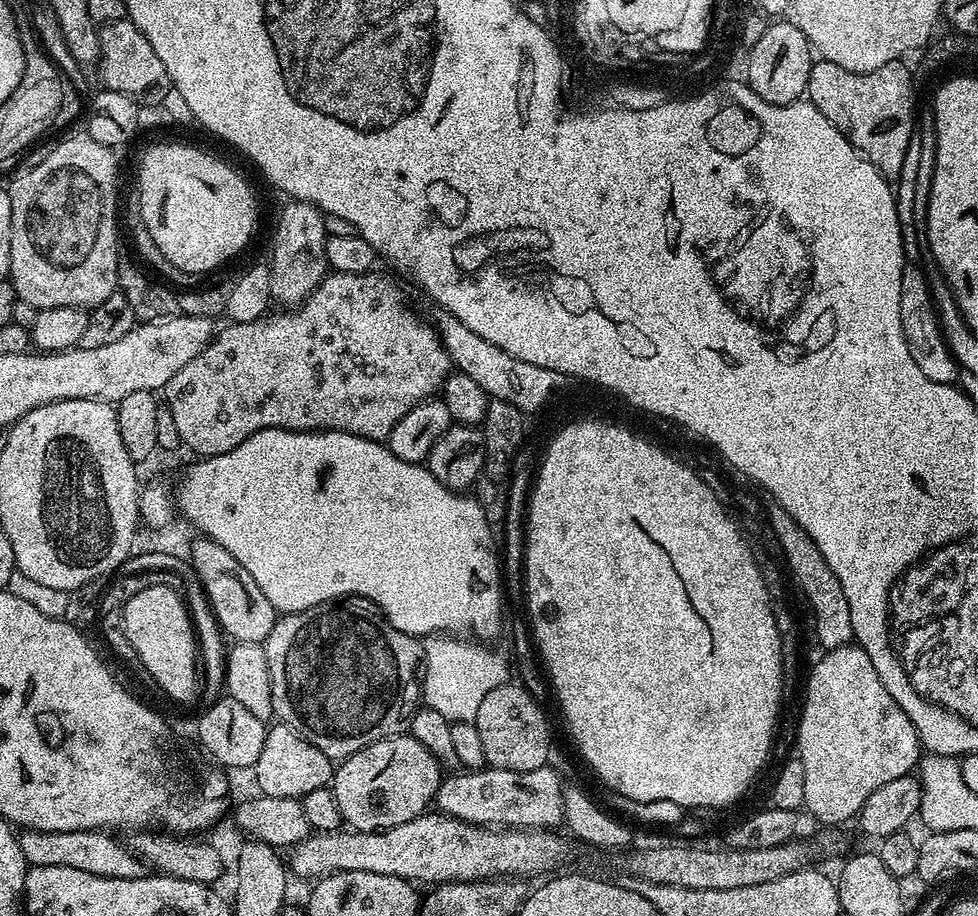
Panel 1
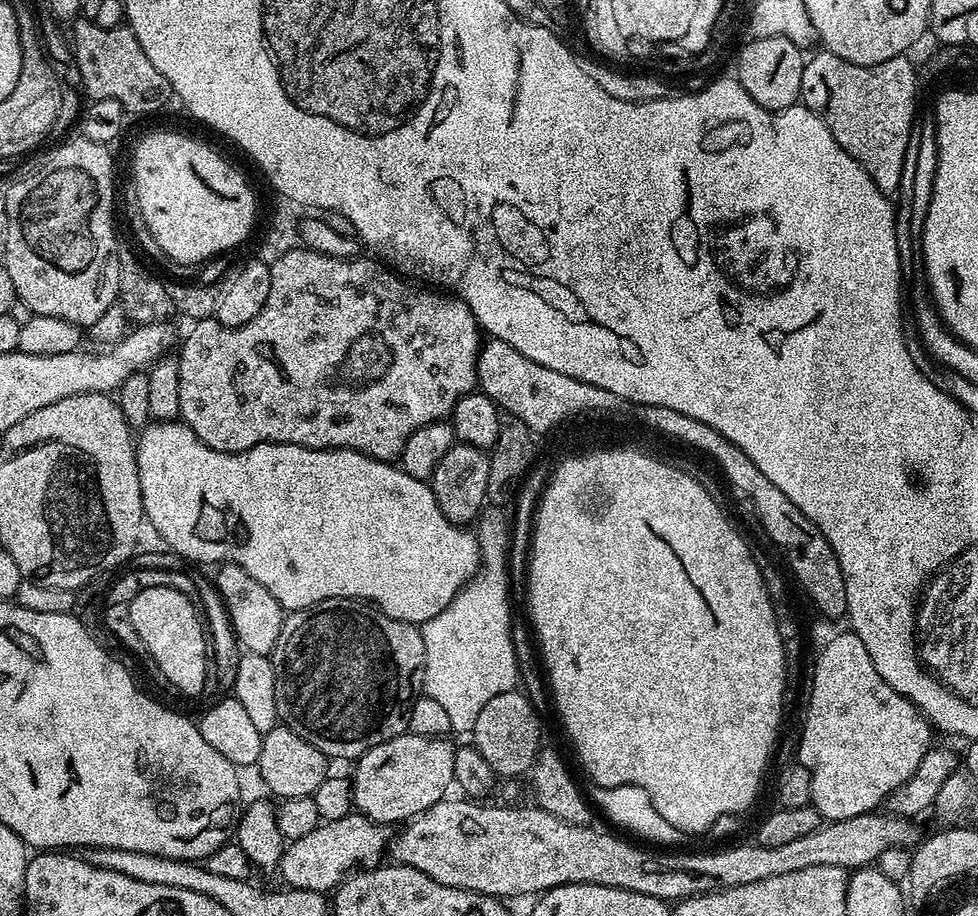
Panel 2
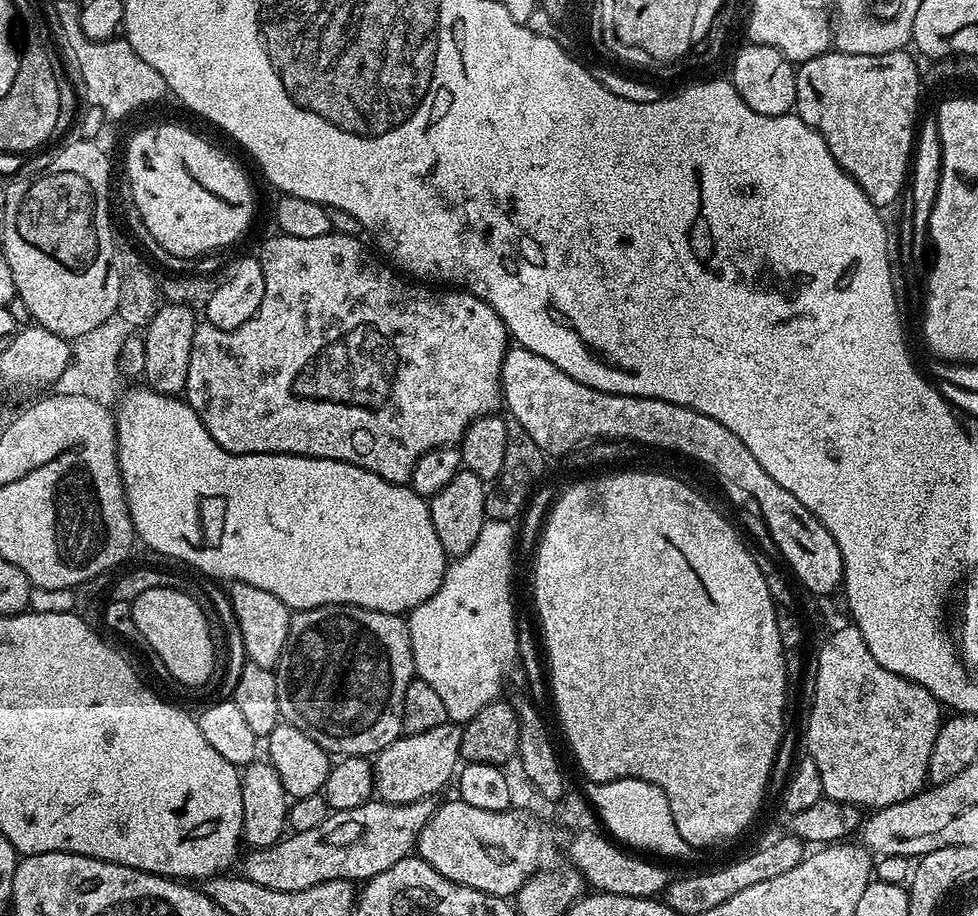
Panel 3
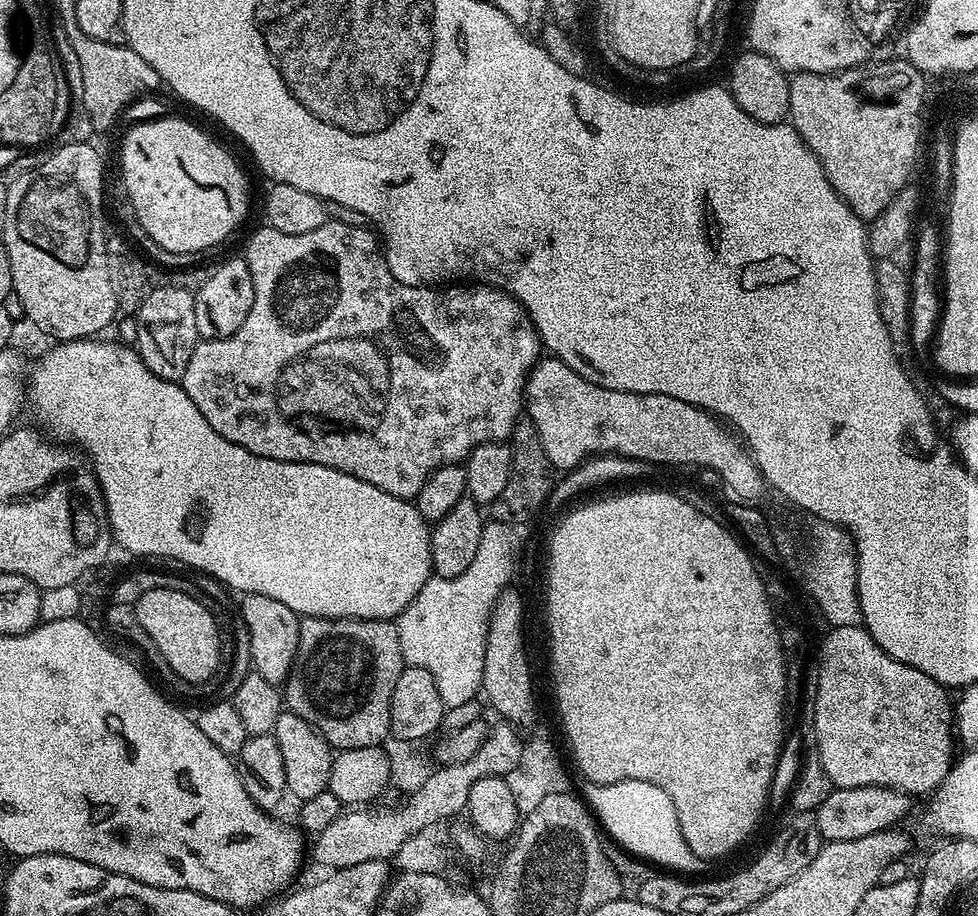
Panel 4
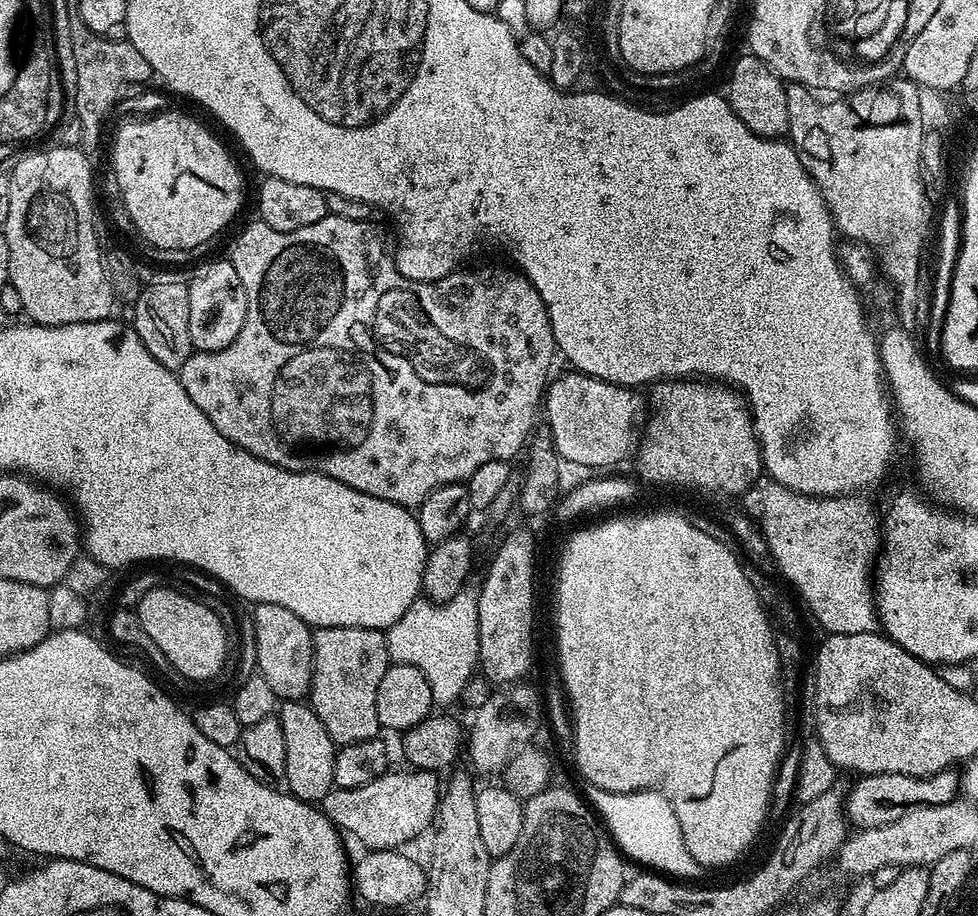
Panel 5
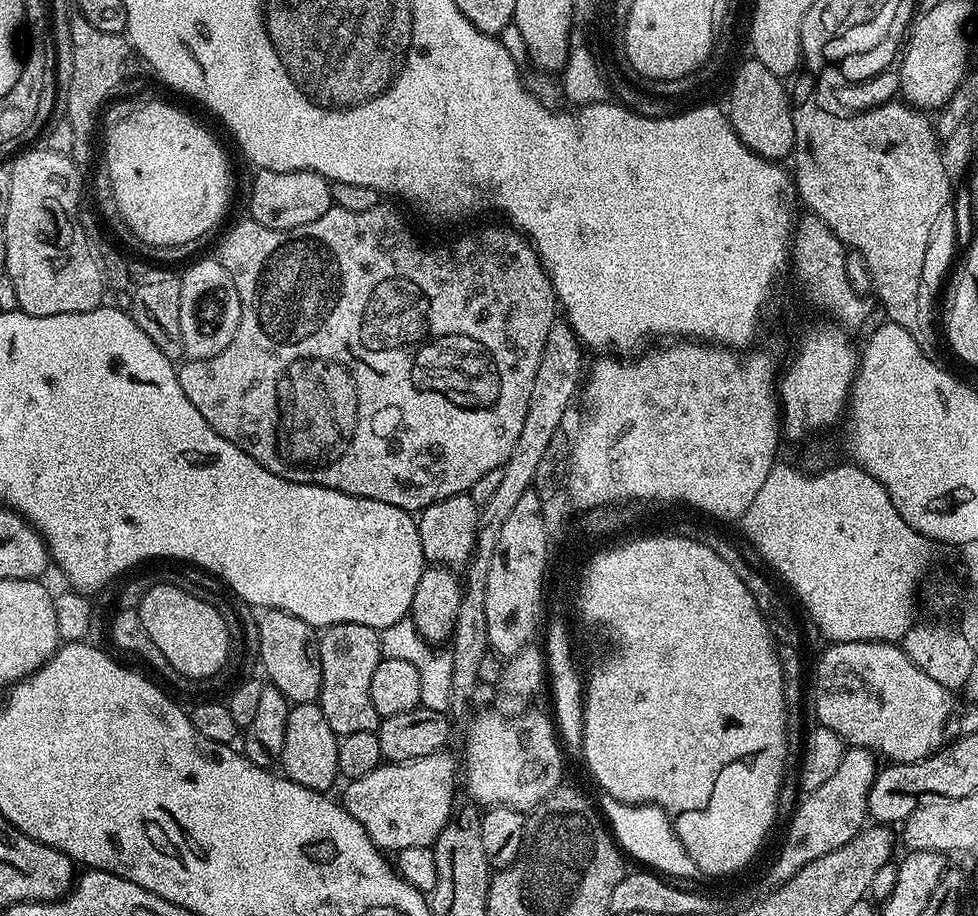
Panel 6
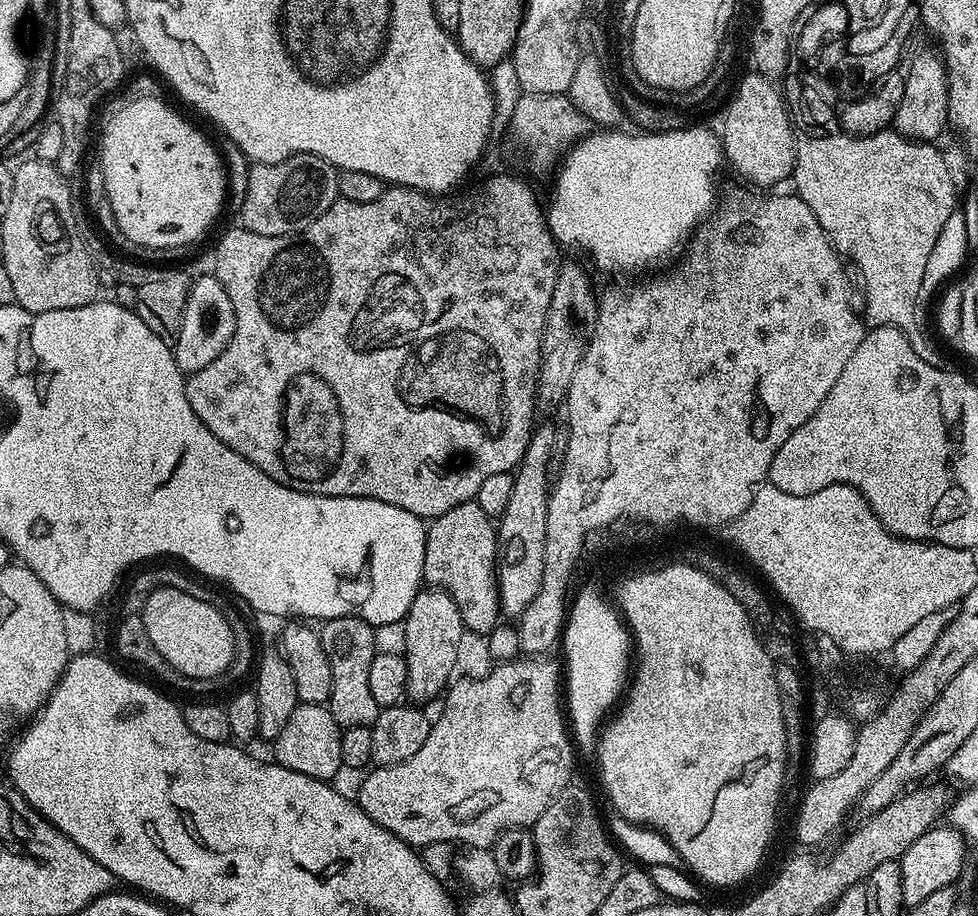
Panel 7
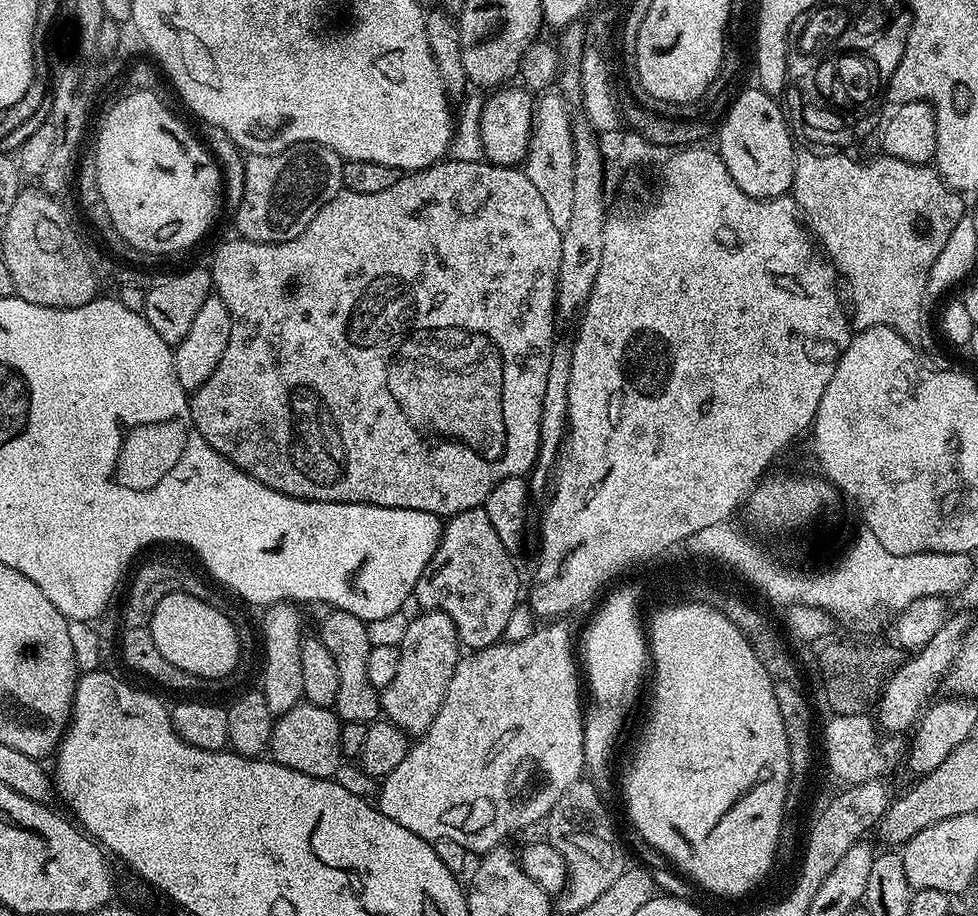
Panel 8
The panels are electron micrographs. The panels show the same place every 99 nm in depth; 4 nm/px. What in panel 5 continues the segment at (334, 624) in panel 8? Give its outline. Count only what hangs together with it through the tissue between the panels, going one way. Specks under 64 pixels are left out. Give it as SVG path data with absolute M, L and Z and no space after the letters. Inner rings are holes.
M334 626L313 631L312 689L307 699L337 745L375 740L381 735L378 682L389 663L388 637L381 629Z

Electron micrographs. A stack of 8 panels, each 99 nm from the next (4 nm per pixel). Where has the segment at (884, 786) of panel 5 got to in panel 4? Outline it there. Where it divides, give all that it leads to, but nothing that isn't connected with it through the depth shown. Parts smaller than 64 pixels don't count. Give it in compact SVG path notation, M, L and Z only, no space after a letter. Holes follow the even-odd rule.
M858 786L857 788L833 787L832 792L818 806L814 819L820 831L821 841L850 842L850 838L866 838L866 834L889 831L908 811L914 803L913 797L896 788L882 786Z

